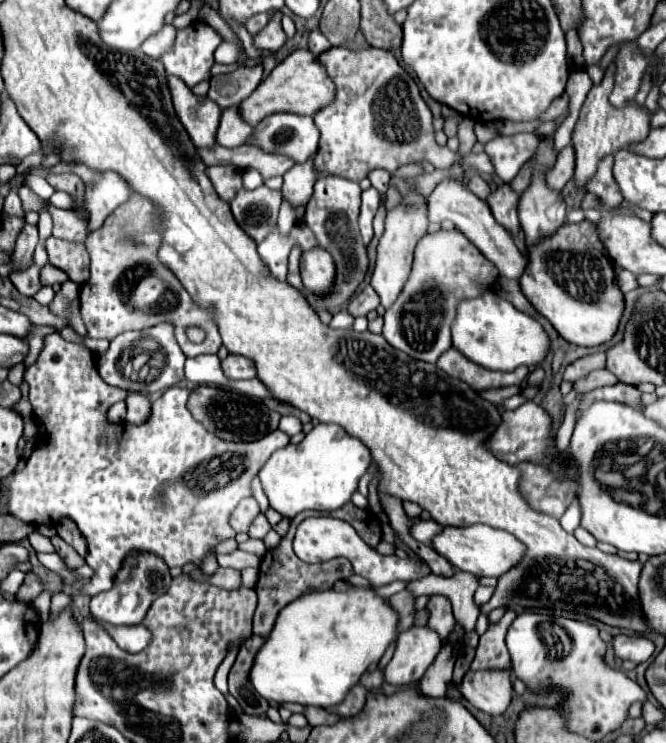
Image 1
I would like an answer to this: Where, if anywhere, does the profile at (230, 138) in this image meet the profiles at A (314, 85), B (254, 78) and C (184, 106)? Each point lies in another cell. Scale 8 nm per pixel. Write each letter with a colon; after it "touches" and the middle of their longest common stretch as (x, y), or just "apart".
A: touches (244, 117)
B: touches (231, 106)
C: touches (218, 126)

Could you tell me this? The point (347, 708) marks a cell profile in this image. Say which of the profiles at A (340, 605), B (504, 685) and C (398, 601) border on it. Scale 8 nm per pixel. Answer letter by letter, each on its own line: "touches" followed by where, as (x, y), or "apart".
A: touches (345, 696)
B: apart
C: apart

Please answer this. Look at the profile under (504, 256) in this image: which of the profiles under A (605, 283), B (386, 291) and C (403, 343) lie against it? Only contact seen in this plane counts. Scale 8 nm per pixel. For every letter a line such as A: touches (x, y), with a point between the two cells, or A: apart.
A: touches (526, 267)
B: touches (426, 211)
C: touches (477, 248)

